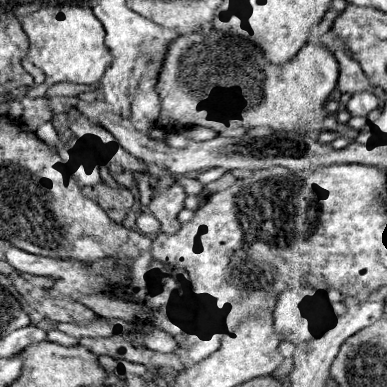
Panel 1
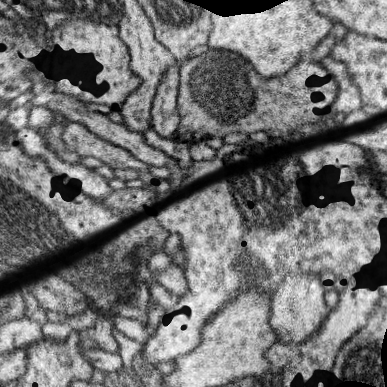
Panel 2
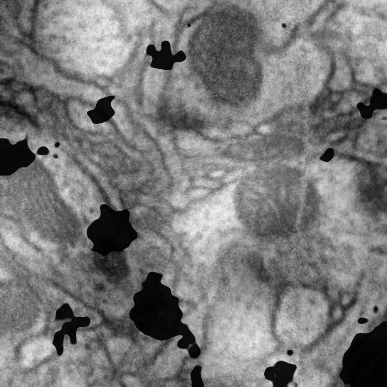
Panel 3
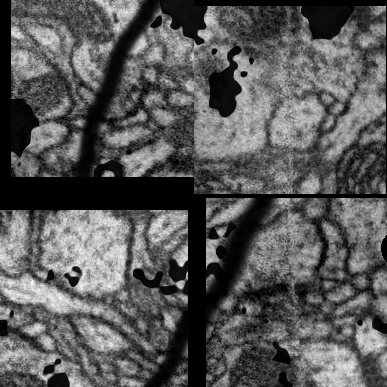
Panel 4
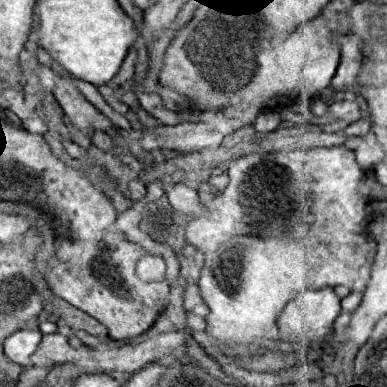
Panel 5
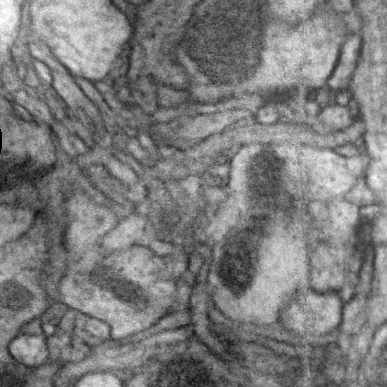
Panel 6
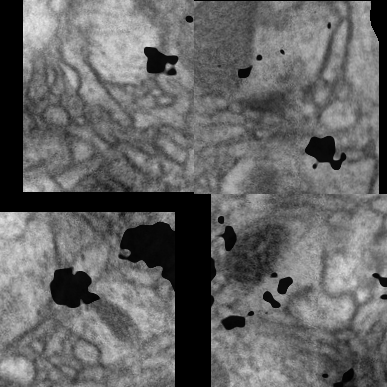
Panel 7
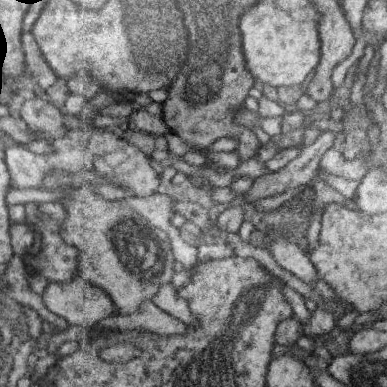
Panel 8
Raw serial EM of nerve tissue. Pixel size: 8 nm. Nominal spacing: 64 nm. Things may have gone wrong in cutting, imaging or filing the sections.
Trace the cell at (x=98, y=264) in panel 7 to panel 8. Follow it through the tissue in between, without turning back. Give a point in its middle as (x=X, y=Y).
(x=287, y=254)

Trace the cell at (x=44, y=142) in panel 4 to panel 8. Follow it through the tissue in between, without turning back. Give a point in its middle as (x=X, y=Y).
(x=368, y=341)

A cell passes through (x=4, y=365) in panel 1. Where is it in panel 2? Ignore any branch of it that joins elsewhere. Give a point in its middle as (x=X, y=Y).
(x=6, y=369)

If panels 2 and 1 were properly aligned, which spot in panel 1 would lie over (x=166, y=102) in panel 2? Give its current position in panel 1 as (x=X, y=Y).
(x=144, y=78)

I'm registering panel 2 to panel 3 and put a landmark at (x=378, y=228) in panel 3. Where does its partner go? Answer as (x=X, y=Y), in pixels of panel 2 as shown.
(x=370, y=202)

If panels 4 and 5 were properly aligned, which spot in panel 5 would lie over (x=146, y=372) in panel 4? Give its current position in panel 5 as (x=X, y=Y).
(x=121, y=148)

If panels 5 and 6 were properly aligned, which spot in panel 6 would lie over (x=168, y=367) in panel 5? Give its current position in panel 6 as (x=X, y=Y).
(x=169, y=363)

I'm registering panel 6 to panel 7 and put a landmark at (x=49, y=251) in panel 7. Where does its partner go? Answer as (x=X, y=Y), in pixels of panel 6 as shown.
(x=54, y=247)

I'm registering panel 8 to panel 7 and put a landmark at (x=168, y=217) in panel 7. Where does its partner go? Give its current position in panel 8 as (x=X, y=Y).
(x=193, y=195)

